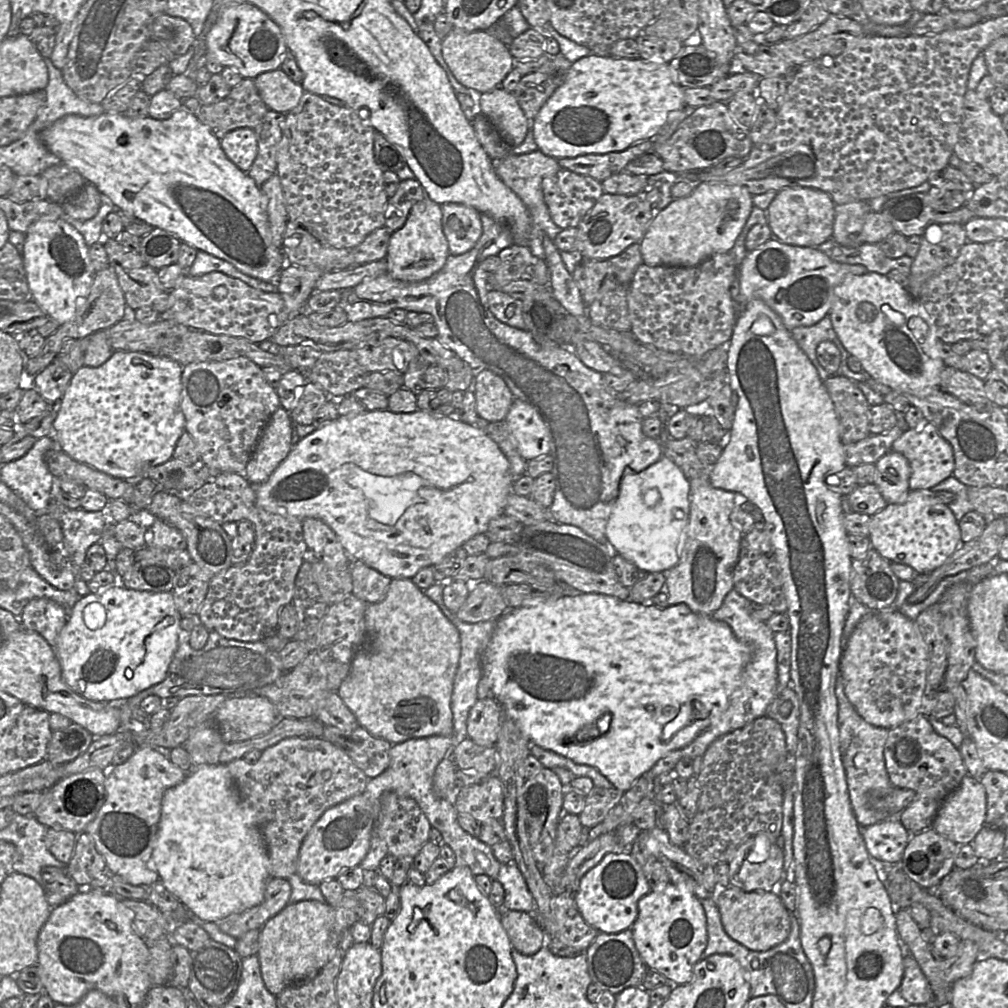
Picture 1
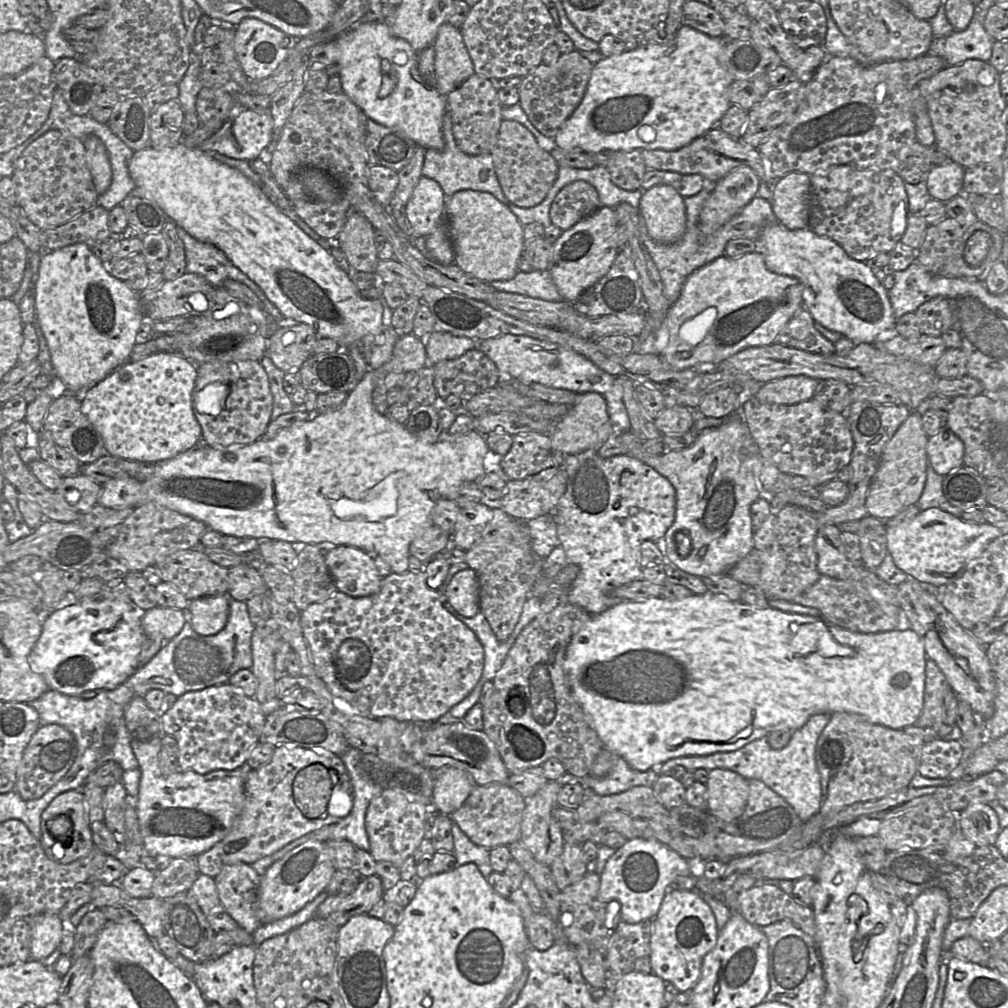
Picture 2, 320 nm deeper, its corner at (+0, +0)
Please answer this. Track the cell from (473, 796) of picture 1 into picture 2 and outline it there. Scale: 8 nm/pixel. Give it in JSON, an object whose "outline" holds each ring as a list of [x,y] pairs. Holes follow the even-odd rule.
{"outline":[[[508,784],[476,785],[462,806],[450,816],[476,845],[492,849],[520,839],[525,798]]]}

